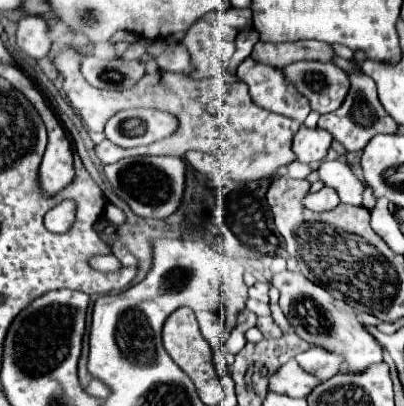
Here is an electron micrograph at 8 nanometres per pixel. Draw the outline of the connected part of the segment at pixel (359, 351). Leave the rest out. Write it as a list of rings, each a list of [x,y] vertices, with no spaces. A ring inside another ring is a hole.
[[[275,273],[271,283],[281,291],[279,305],[301,339],[343,355],[347,359],[347,371],[363,371],[363,367],[383,361],[383,348],[365,331],[363,323],[355,317],[353,307],[345,301],[333,299],[325,289],[317,287],[301,273]]]

